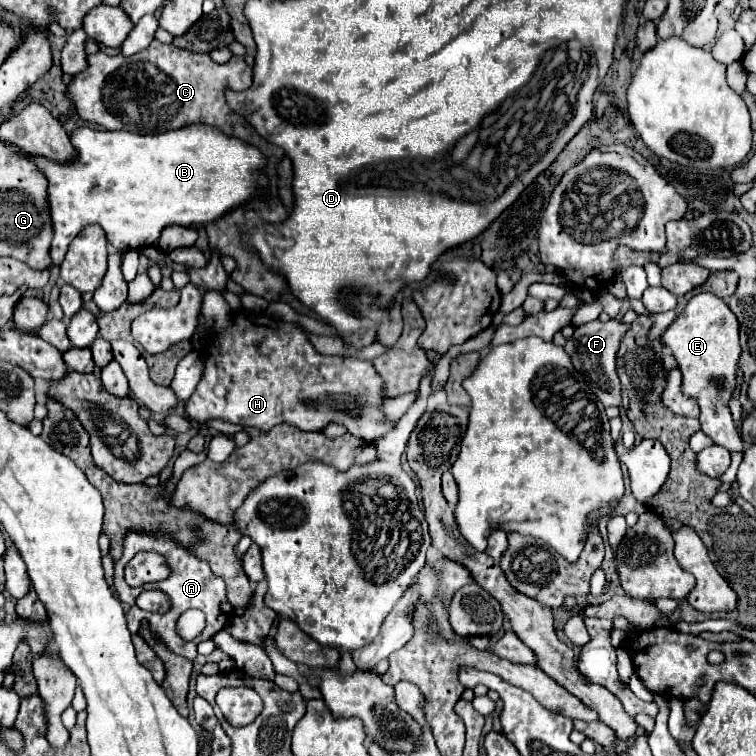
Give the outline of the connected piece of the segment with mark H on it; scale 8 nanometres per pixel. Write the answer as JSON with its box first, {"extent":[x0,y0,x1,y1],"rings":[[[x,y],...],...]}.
{"extent":[185,311,393,441],"rings":[[[237,311],[233,313],[231,327],[213,337],[205,349],[205,373],[191,399],[185,403],[185,411],[199,423],[223,419],[261,431],[269,431],[281,423],[293,423],[303,431],[321,431],[329,423],[339,423],[347,427],[347,433],[365,441],[375,441],[393,427],[391,423],[383,423],[383,413],[379,411],[381,387],[383,381],[371,361],[321,355],[295,323],[277,321],[265,313]]]}

